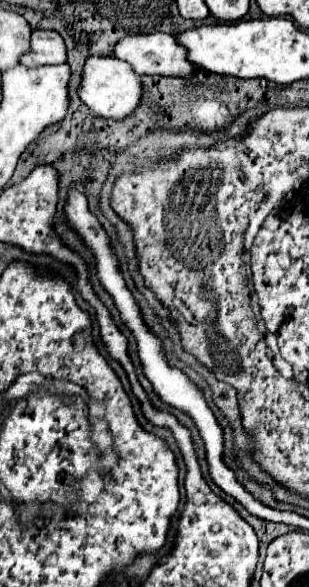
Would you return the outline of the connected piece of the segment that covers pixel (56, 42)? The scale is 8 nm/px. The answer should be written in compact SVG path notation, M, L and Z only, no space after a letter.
M31 28L31 50L23 54L23 58L19 60L23 66L29 68L37 68L45 64L63 64L67 60L63 38L53 30Z

